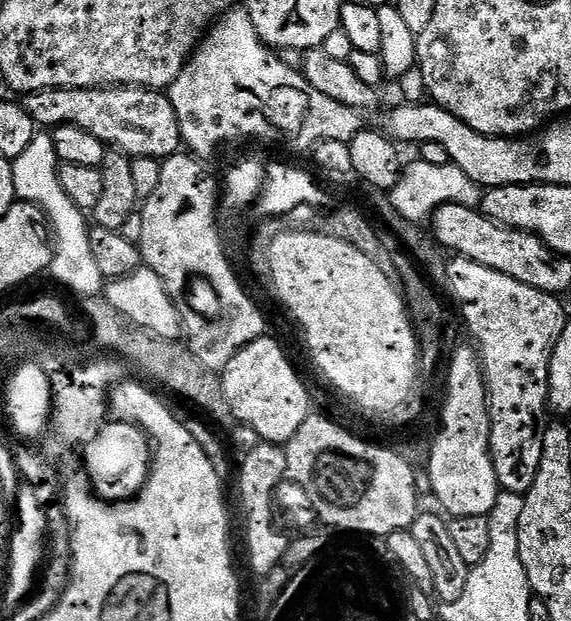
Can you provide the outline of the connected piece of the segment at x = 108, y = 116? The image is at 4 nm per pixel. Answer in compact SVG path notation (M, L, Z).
M120 84L105 88L54 88L52 92L32 92L26 97L27 113L35 119L36 125L42 126L45 121L52 120L56 126L72 124L81 130L89 130L93 138L112 149L123 152L132 158L144 156L160 162L168 156L180 151L179 123L173 110L170 95L154 88L135 88L132 84Z

